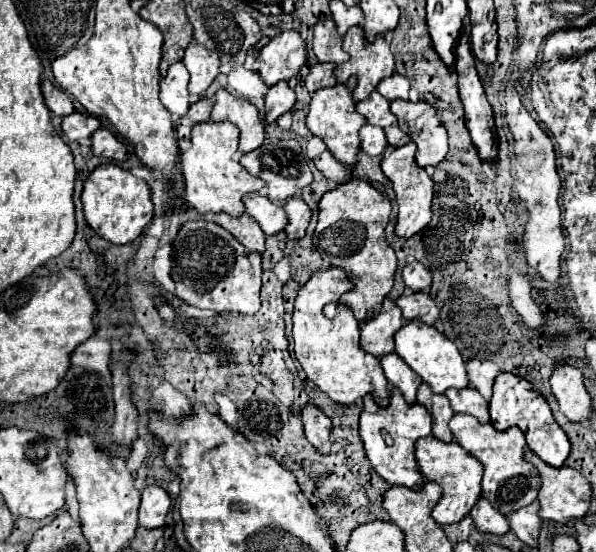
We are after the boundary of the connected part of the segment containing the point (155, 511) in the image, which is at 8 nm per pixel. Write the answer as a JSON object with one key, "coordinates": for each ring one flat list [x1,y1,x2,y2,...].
{"coordinates":[[152,485,142,491,142,503,138,513,138,523,144,529,156,529,164,525,166,513,170,509,170,497,164,489]]}

